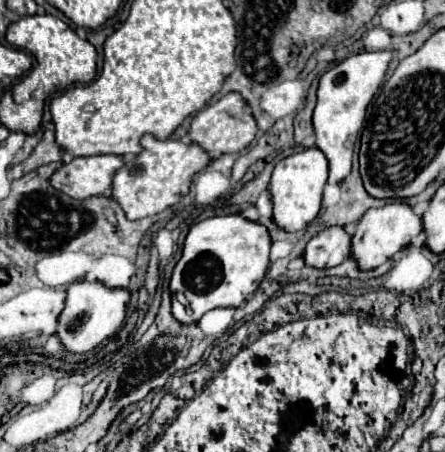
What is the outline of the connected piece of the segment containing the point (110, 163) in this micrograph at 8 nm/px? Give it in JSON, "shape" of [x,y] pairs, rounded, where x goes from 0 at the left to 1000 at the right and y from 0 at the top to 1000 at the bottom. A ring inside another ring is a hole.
{"shape":[[[274,343],[166,347],[153,365],[139,365],[117,387],[112,405],[130,423],[139,423],[166,440],[247,431],[252,396],[274,365],[279,365]]]}

